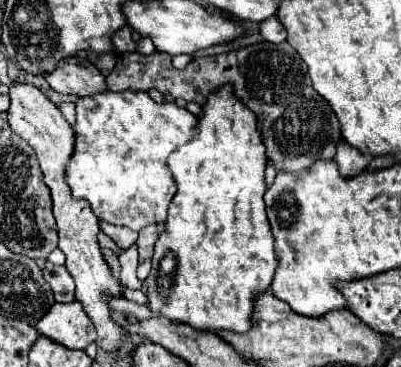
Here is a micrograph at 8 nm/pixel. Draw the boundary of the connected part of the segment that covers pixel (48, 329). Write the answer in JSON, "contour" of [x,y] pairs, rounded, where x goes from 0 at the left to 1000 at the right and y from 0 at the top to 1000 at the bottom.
{"contour":[[[192,817],[172,828],[132,828],[127,850],[92,877],[92,899],[172,954],[212,954],[242,916],[232,877]]]}

